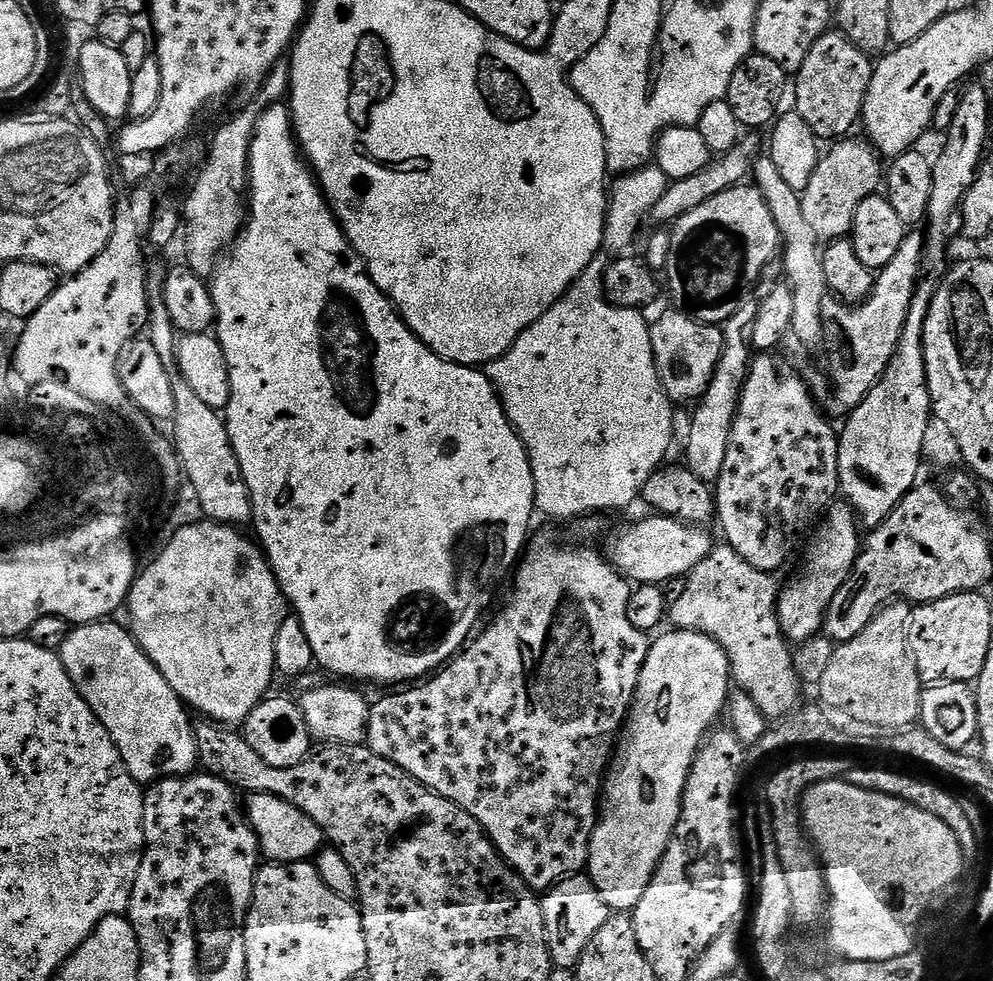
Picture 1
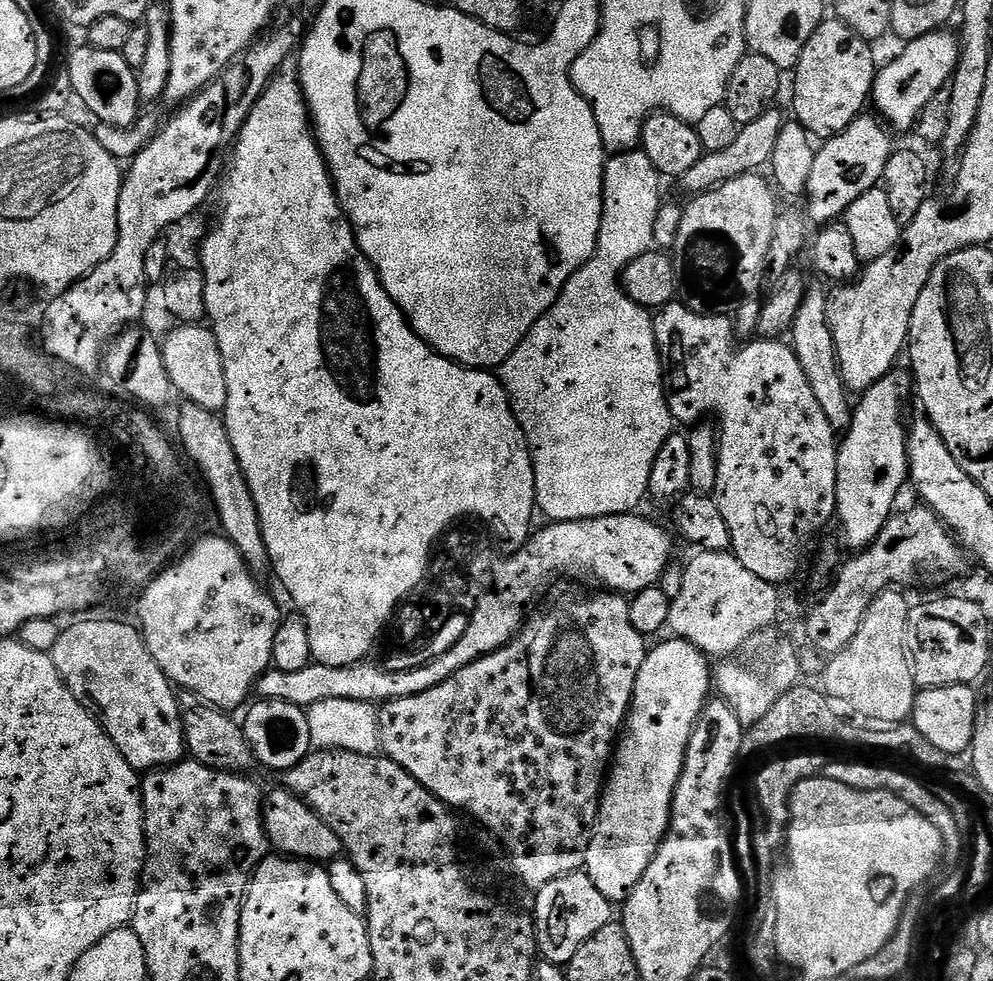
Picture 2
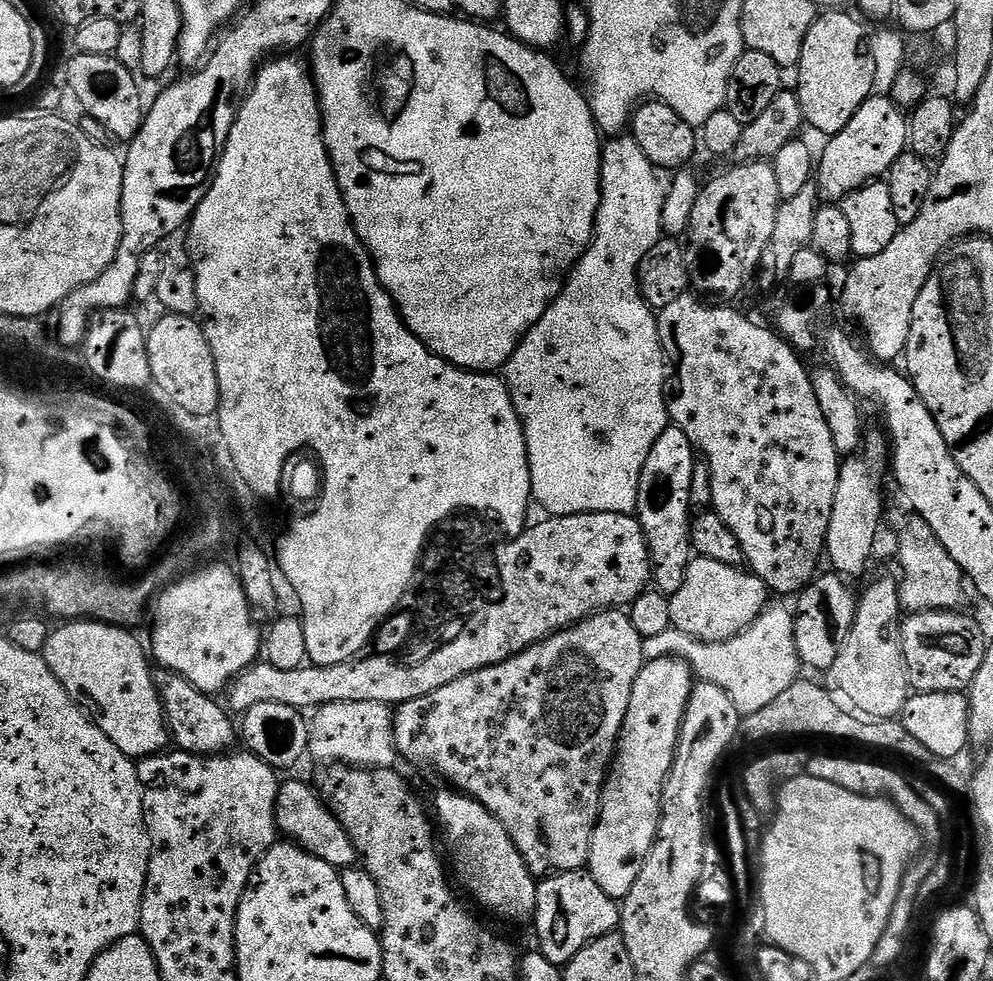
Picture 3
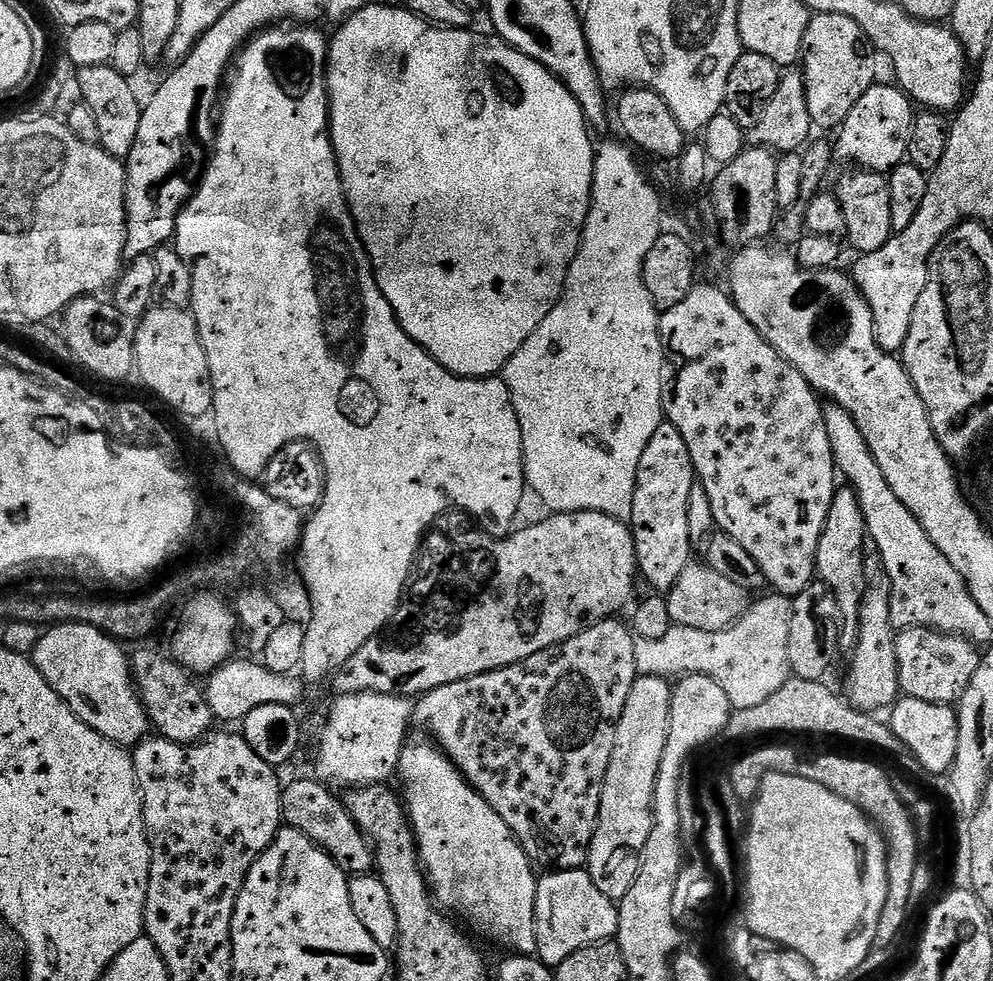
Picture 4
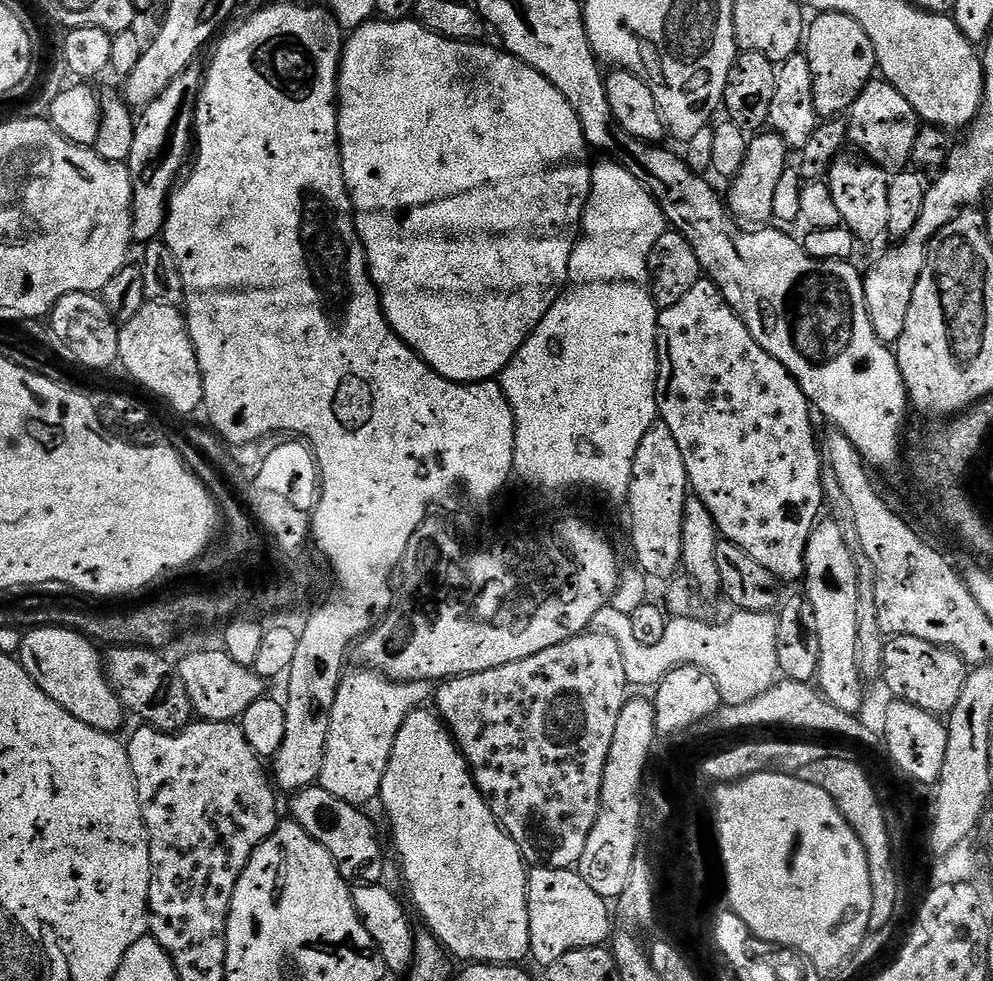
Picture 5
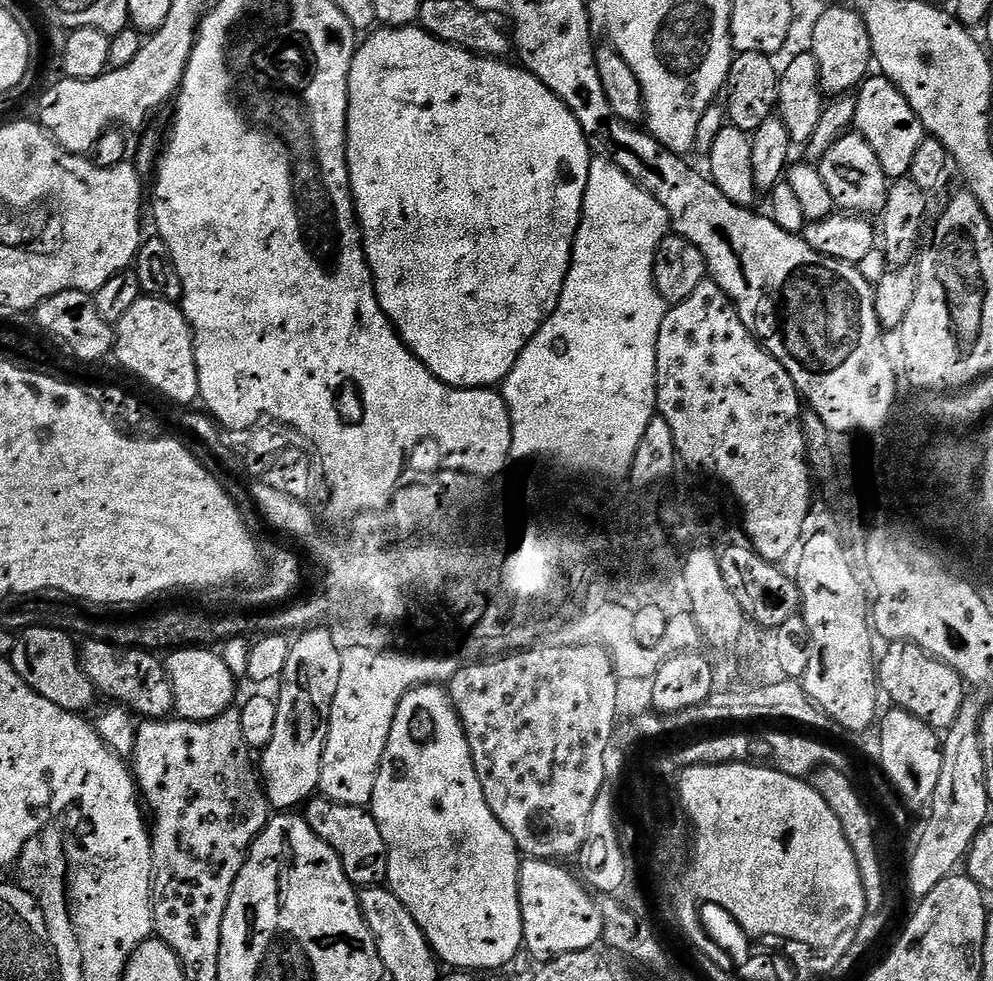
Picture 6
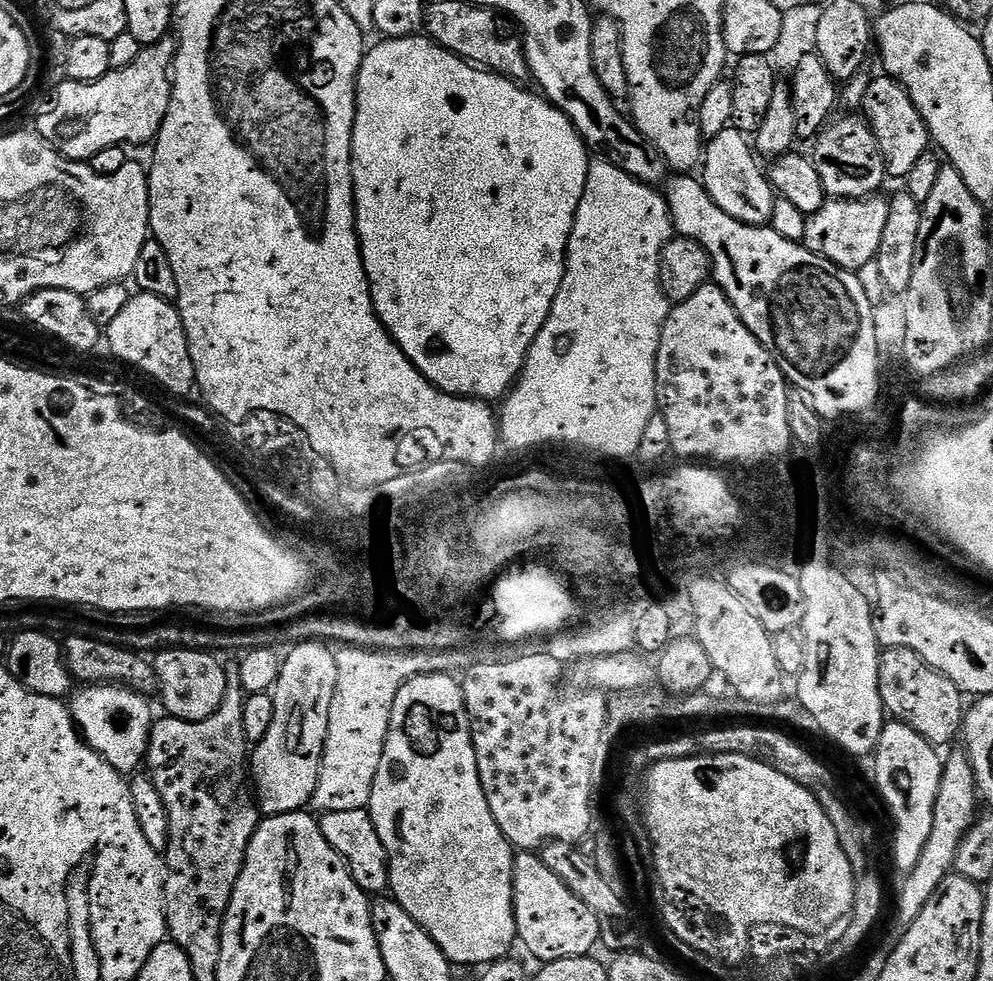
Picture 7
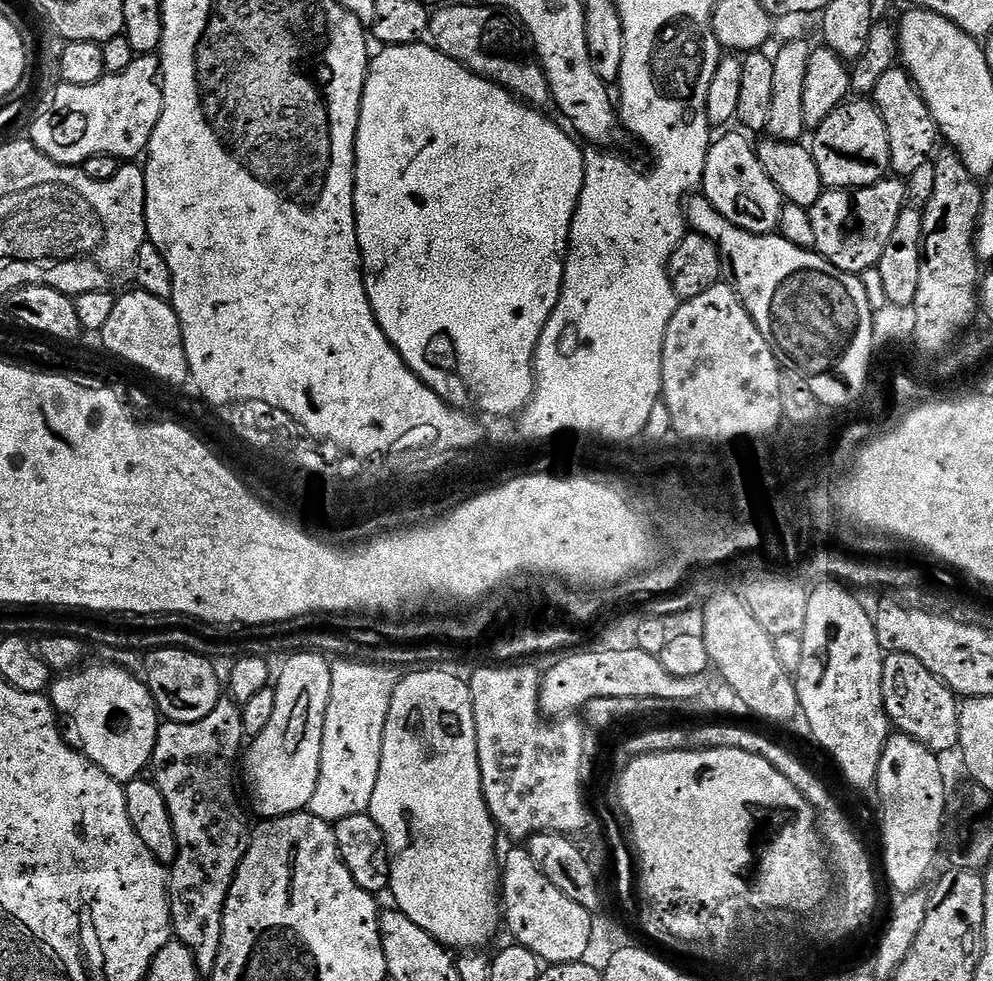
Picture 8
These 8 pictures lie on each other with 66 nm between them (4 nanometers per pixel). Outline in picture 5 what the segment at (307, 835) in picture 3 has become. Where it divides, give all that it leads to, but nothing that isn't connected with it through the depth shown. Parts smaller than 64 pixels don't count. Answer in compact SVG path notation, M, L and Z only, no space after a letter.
M319 786L303 788L291 793L291 819L295 820L314 842L326 846L342 874L349 882L379 884L384 876L384 852L380 849L380 836L376 833L376 824L367 816L363 807L342 802L342 798L334 798L330 790Z

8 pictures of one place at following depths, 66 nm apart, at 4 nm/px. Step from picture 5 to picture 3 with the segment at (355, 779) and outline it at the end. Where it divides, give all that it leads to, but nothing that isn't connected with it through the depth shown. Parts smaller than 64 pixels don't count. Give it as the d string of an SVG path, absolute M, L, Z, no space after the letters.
M334 702L315 709L308 726L307 755L321 765L351 764L354 768L391 768L398 753L392 733L393 709L378 702Z

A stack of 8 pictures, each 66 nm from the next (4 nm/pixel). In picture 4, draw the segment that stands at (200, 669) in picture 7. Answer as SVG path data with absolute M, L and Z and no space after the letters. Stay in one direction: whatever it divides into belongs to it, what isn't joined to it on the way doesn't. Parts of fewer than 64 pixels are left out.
M252 658L247 659L228 660L220 667L211 669L206 676L208 681L203 681L204 698L217 721L242 722L246 718L246 714L250 714L250 710L258 710L258 706L299 705L298 702L303 698L304 687L306 687L303 679L297 678L295 675L274 674L274 670L266 670L263 662L257 662Z

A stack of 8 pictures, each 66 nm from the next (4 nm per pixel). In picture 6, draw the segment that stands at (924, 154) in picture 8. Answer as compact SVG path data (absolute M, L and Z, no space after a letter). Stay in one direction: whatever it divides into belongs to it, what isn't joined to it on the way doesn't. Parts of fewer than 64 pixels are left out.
M883 74L869 75L860 85L858 95L858 114L854 125L855 131L874 146L874 154L878 154L878 162L882 162L882 170L889 181L903 180L908 176L910 166L914 162L914 153L926 138L926 133L918 114L914 114L914 106Z

